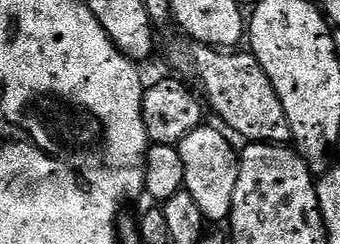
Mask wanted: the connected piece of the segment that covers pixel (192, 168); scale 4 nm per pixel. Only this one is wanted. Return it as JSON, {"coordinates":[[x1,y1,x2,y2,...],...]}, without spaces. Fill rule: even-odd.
{"coordinates":[[201,125,190,131,177,145,181,153,181,165,185,165,184,188,197,205,201,205,204,220,215,223,230,220,233,205,233,189,237,189,239,176,239,155,231,143,222,135,218,126]]}

